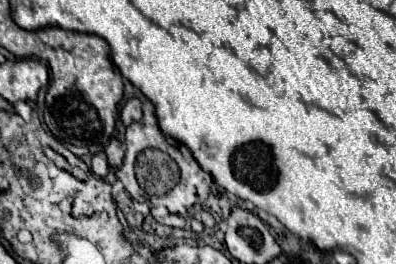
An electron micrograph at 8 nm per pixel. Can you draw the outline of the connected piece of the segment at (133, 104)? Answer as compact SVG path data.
M137 98L127 100L125 106L121 108L121 122L123 122L125 126L129 126L131 122L139 122L141 116L143 116L143 114L141 114L141 102L139 102Z

